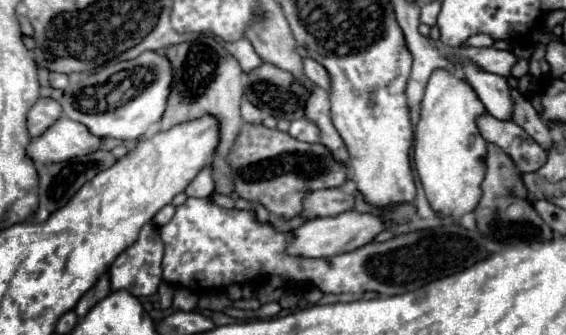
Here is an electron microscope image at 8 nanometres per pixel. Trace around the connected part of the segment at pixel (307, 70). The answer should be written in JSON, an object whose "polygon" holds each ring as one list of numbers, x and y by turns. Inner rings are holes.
{"polygon":[[302,58,302,62,304,62,304,74,306,74,306,78,308,78,312,84,328,90,328,88,330,88,330,78,328,78,324,66,318,64,318,62,312,60,312,58]]}

